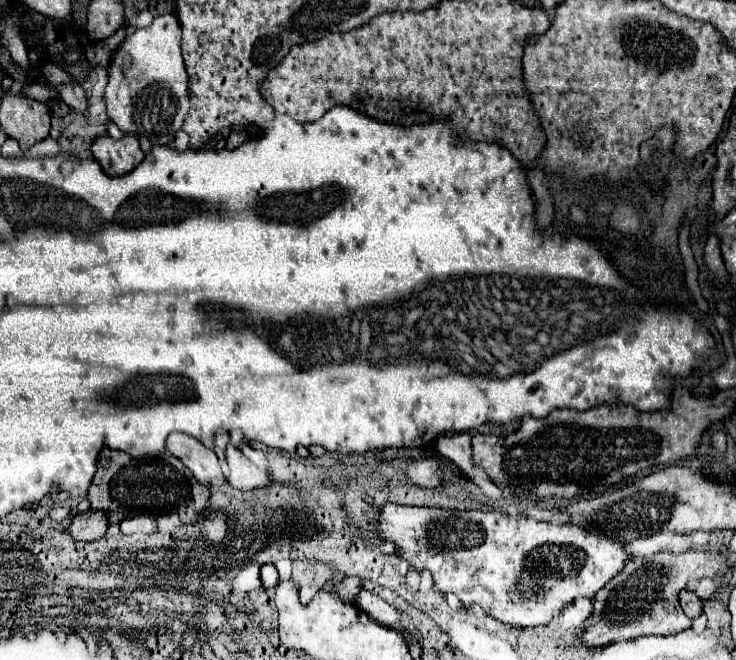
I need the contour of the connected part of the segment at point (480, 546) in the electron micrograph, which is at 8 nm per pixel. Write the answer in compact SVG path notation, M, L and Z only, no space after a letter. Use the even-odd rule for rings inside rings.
M385 504L377 528L385 540L391 540L399 546L399 554L409 562L409 566L415 566L417 570L429 570L433 574L433 582L443 594L457 594L465 606L477 602L501 622L519 628L543 626L575 598L593 598L595 592L615 578L629 560L623 546L613 542L609 536L585 532L575 524L537 522L527 516L513 518L497 512L459 512Z

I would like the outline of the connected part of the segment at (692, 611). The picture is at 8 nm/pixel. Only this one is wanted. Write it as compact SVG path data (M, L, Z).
M681 590L679 592L679 604L683 608L683 612L689 616L689 618L697 618L701 612L703 612L703 602L701 598L691 592L691 590Z

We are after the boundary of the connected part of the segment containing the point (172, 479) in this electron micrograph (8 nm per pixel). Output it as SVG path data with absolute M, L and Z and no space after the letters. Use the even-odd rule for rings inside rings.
M103 450L103 452L99 454L99 460L97 460L97 472L95 472L95 476L93 476L93 482L91 482L91 488L89 488L87 498L89 498L93 510L103 510L103 512L109 516L109 522L115 524L115 522L121 522L121 520L125 520L125 518L131 518L131 516L135 516L135 514L139 514L139 512L149 512L149 514L157 514L157 516L161 516L161 514L173 510L173 502L181 502L181 506L185 504L185 508L187 508L187 502L197 502L195 498L209 498L209 488L205 488L203 484L199 484L199 482L193 478L193 474L191 474L191 472L189 472L189 470L187 470L187 468L175 458L175 456L171 456L171 454L163 454L163 456L145 456L145 458L131 458L131 456L125 454L125 452Z

